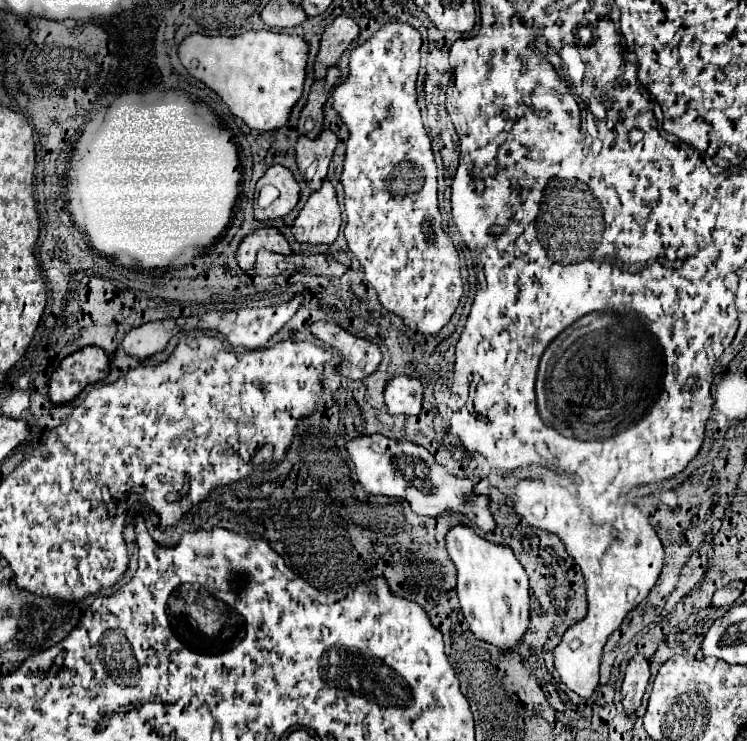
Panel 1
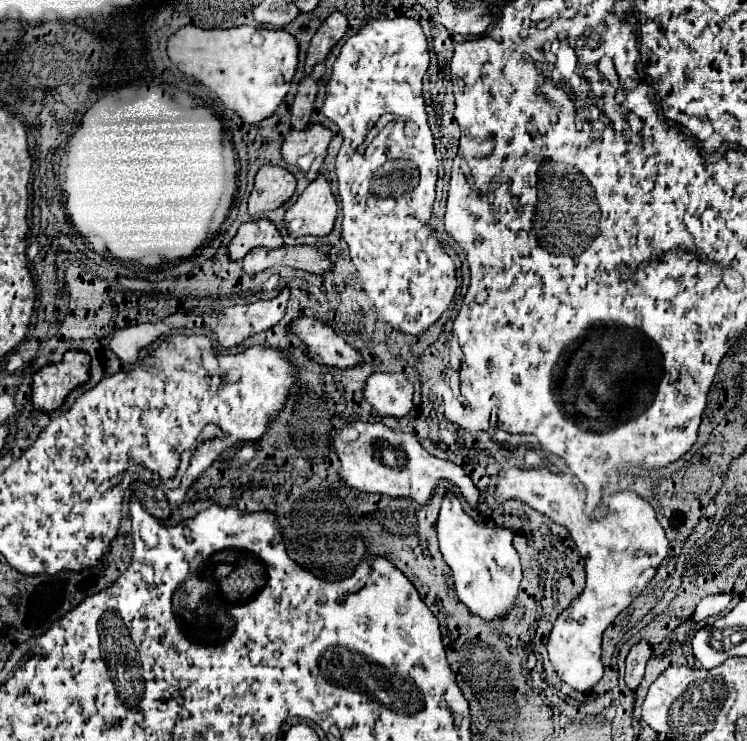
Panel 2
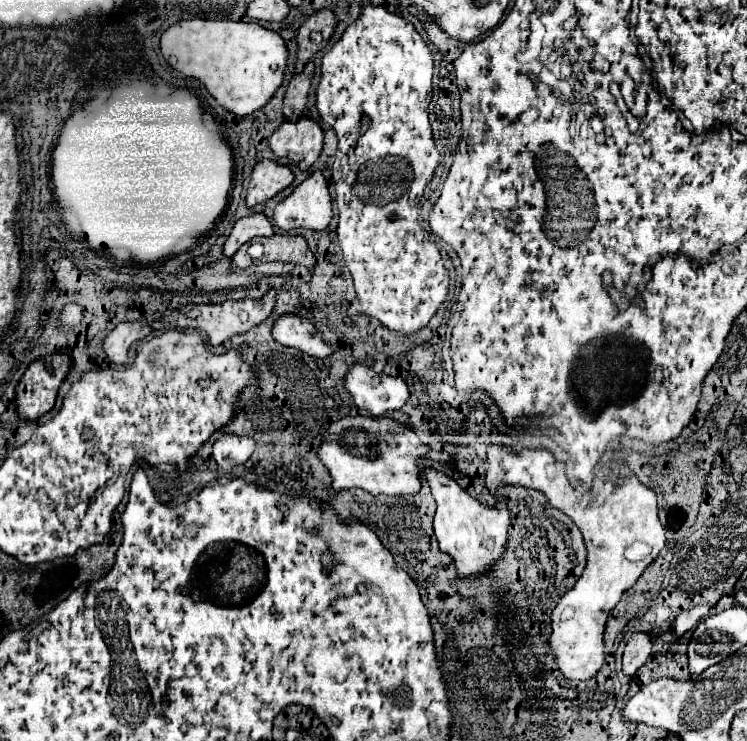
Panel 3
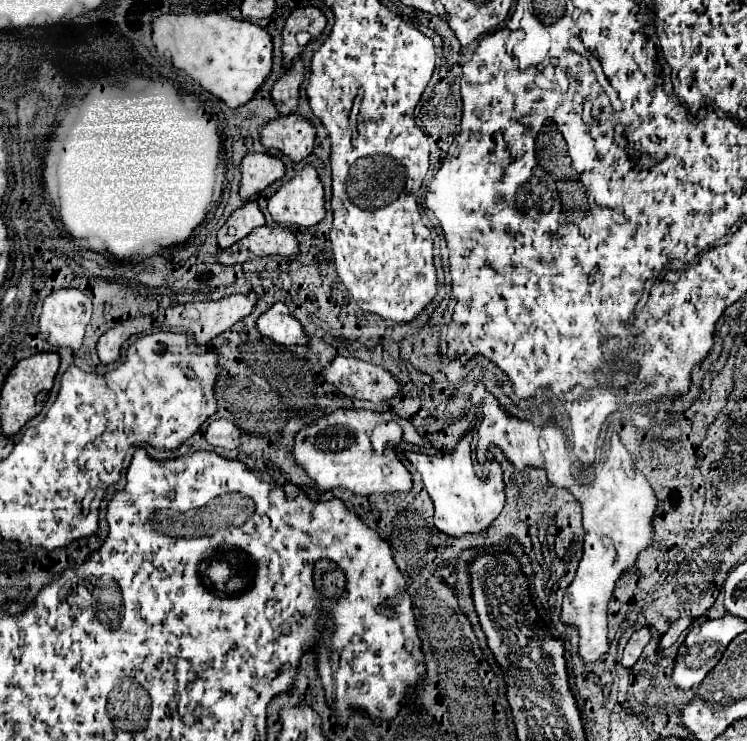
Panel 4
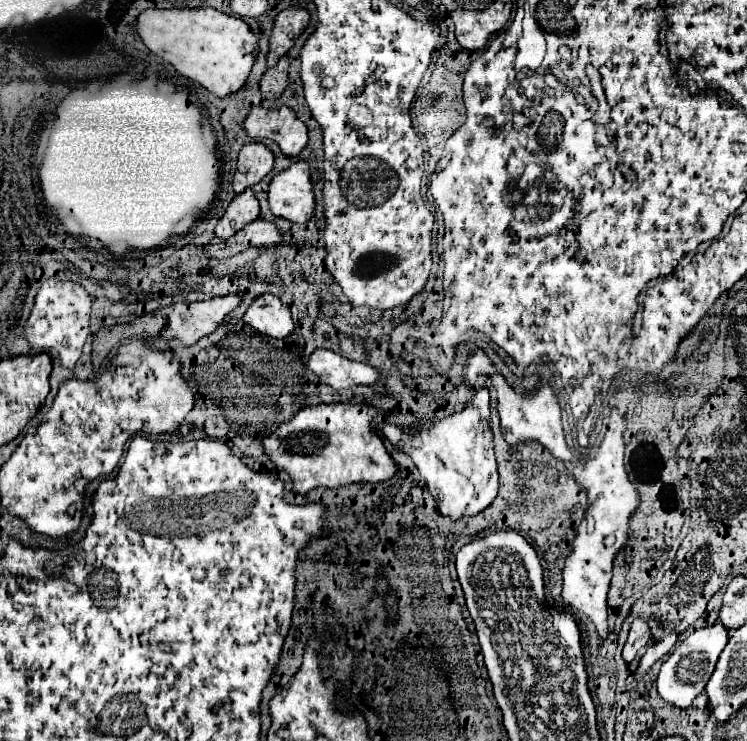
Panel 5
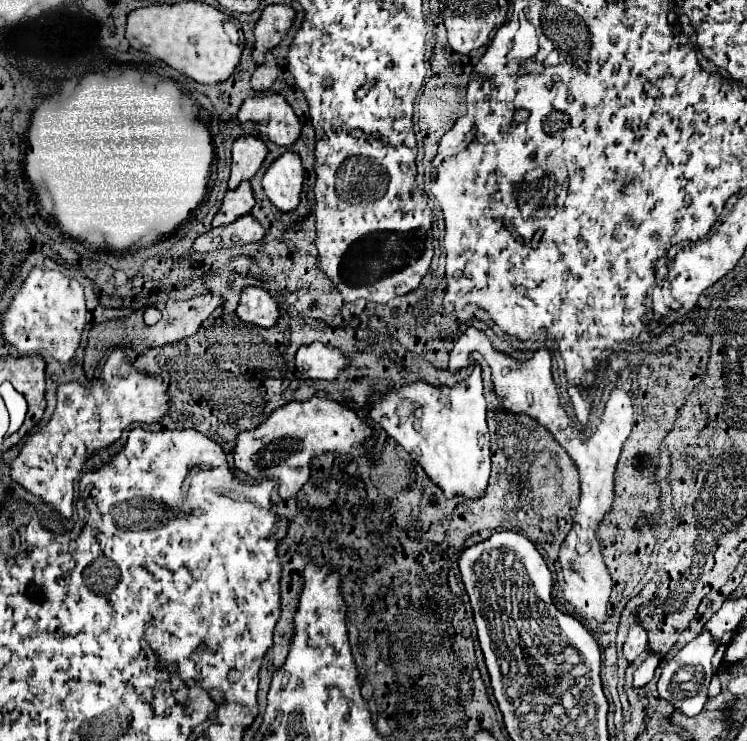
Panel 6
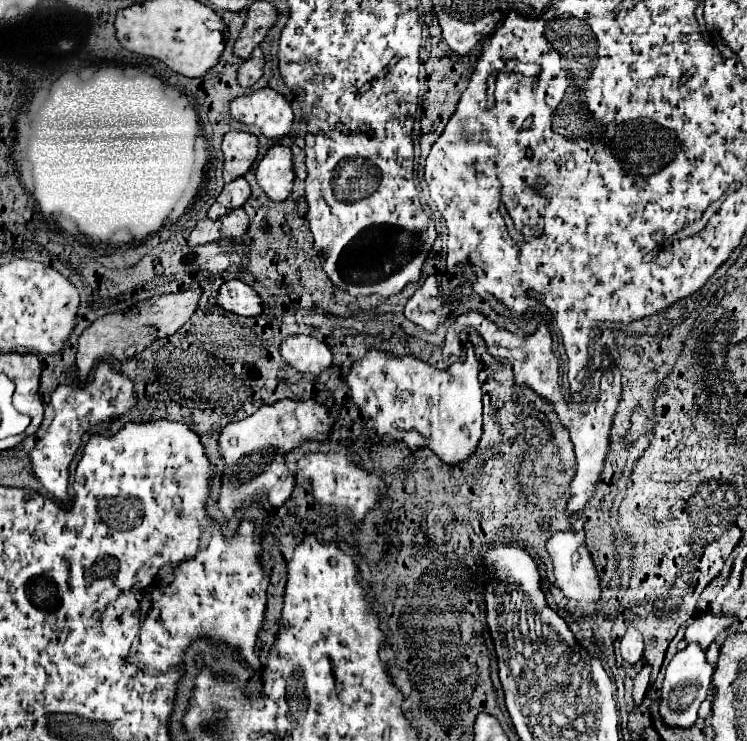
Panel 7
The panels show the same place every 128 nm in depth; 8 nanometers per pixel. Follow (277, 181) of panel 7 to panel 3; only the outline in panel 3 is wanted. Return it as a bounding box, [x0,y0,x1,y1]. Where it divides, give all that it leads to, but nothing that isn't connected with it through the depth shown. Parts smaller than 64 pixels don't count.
[274,172,332,232]

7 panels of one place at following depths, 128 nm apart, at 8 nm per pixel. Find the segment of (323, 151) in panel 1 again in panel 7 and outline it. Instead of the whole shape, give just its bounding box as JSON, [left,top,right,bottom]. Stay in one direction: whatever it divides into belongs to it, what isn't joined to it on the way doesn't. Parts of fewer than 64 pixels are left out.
[230,88,292,140]

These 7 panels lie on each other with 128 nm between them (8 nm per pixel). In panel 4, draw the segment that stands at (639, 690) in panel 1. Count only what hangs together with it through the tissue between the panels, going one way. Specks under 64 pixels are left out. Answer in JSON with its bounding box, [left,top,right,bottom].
[620,628,652,668]

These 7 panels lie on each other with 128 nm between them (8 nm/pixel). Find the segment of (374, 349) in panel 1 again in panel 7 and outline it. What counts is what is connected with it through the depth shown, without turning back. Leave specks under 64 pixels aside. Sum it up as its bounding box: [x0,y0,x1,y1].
[218,280,262,318]

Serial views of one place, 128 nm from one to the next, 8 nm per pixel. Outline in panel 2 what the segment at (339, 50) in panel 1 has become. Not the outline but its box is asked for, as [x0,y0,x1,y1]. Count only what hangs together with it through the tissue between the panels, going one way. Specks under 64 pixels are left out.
[306,12,348,72]

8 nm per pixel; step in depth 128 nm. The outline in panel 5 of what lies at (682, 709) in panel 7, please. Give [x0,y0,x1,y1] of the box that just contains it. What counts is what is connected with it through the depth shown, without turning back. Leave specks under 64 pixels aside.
[656,622,728,708]

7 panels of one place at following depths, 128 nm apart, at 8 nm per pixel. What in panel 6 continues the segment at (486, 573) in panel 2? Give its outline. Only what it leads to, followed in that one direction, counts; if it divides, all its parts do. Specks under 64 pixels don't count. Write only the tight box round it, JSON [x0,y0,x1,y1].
[370,364,490,500]

